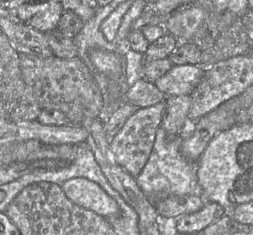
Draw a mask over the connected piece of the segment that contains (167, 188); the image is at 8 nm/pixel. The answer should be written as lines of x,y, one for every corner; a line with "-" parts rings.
161,125
157,129
149,159
136,177
137,184
153,204
170,195
203,196
203,190
196,175
197,163
190,162
181,153
183,139
184,134
176,138
169,138

